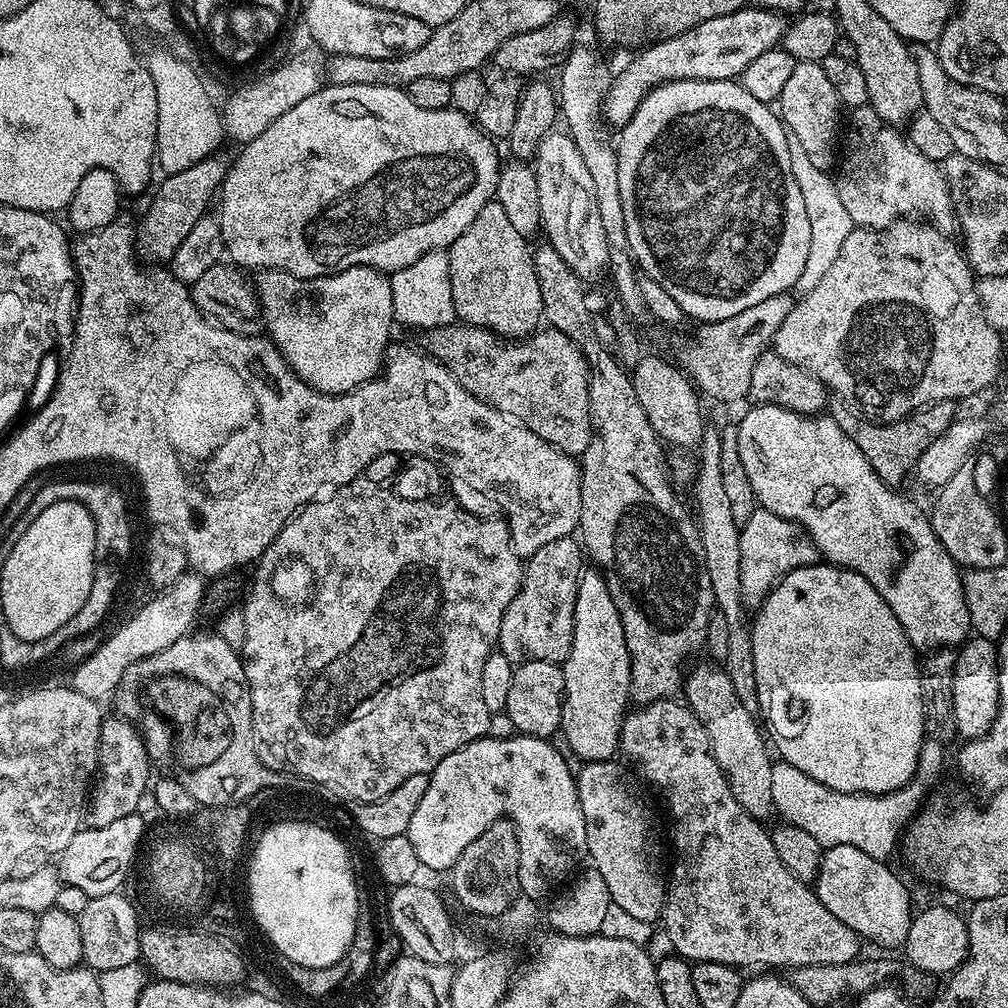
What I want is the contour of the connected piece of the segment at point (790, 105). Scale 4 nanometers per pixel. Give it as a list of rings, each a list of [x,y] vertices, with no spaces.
[[[799,61],[782,89],[778,106],[780,106],[778,116],[783,127],[788,128],[787,131],[791,136],[798,138],[802,150],[806,150],[806,158],[810,158],[814,166],[825,170],[831,169],[838,152],[838,133],[842,128],[842,105],[838,94],[834,94],[834,86],[830,86],[830,81],[826,78],[823,63]]]

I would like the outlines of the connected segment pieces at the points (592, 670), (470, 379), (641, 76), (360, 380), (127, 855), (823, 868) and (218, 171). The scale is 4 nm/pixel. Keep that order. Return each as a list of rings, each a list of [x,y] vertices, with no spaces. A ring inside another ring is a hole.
[[[599,570],[580,573],[574,610],[574,642],[562,667],[564,709],[560,727],[562,737],[568,743],[567,751],[572,751],[580,762],[611,761],[615,757],[612,755],[617,755],[620,728],[624,725],[627,704],[630,704],[632,659],[626,646],[618,606],[614,606],[604,573]]]
[[[453,322],[441,328],[429,328],[418,341],[427,355],[434,357],[474,398],[497,408],[505,416],[530,429],[538,438],[573,458],[583,457],[592,441],[592,402],[588,393],[590,360],[584,357],[585,349],[571,336],[555,330],[537,331],[535,334],[509,342],[487,328],[474,328],[463,322]]]
[[[745,6],[734,14],[710,18],[677,36],[665,36],[649,43],[624,73],[612,81],[602,105],[602,116],[617,126],[631,122],[640,103],[653,88],[672,80],[730,80],[739,77],[764,51],[777,47],[784,39],[786,20],[781,13]]]
[[[265,268],[255,273],[254,287],[256,297],[260,299],[262,328],[267,339],[280,349],[284,361],[309,388],[326,396],[341,396],[380,375],[384,354],[390,347],[388,335],[394,325],[392,282],[385,273],[375,268],[347,268],[333,276],[298,278],[294,274]]]
[[[140,814],[117,815],[117,820],[100,824],[97,828],[84,826],[74,834],[64,852],[59,853],[58,867],[64,884],[86,890],[88,897],[105,896],[123,889],[124,879],[136,860],[136,847],[144,836],[144,820]]]
[[[834,846],[827,849],[814,881],[816,897],[840,922],[846,922],[865,941],[880,948],[903,949],[906,934],[914,915],[908,888],[888,869],[882,860],[854,850],[854,846]]]
[[[213,154],[202,162],[190,166],[181,172],[173,172],[163,177],[160,189],[152,200],[152,205],[144,212],[140,220],[140,228],[134,232],[134,248],[141,261],[152,266],[160,266],[163,262],[171,261],[174,250],[182,246],[186,234],[190,234],[191,228],[198,223],[213,207],[220,191],[220,185],[228,177],[230,167],[229,157]],[[152,263],[152,264],[151,264]]]

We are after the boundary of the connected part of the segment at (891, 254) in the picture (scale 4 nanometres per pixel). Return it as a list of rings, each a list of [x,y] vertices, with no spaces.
[[[912,218],[898,220],[888,228],[858,228],[853,227],[851,234],[842,242],[842,250],[838,258],[834,258],[834,266],[826,270],[822,282],[818,286],[807,289],[804,297],[795,303],[782,326],[778,327],[774,350],[786,362],[792,362],[802,370],[806,370],[814,378],[823,382],[829,393],[836,392],[841,401],[855,406],[860,415],[881,424],[893,424],[911,412],[926,408],[929,404],[936,404],[940,400],[960,401],[964,396],[974,394],[983,387],[993,387],[996,384],[996,375],[1000,372],[1000,338],[1001,333],[987,321],[980,306],[979,294],[976,292],[977,277],[974,275],[963,251],[938,228],[933,228],[931,223],[920,222]]]

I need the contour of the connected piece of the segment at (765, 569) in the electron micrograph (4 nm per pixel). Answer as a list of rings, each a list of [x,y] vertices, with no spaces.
[[[757,507],[740,529],[740,603],[748,610],[759,609],[782,577],[817,560],[816,543],[801,524]]]

